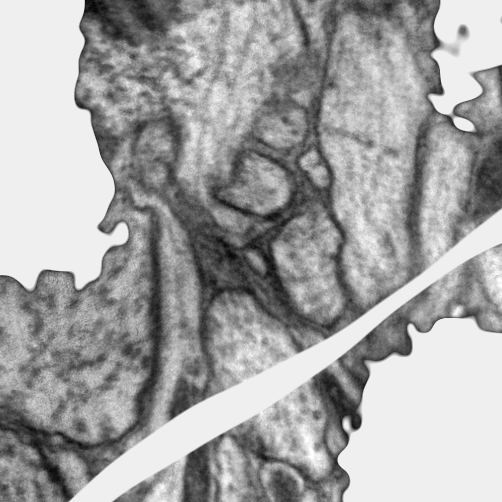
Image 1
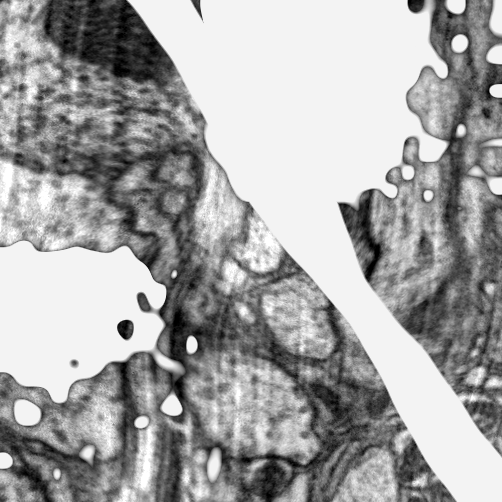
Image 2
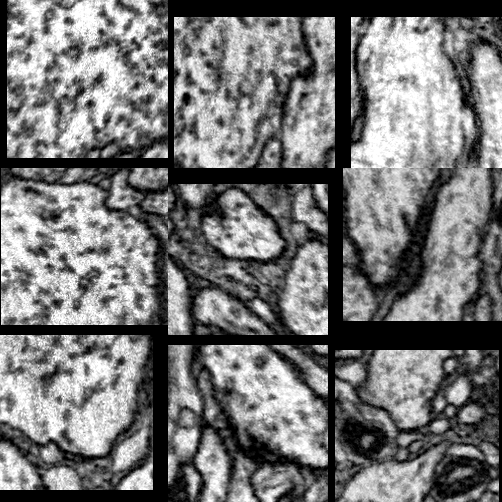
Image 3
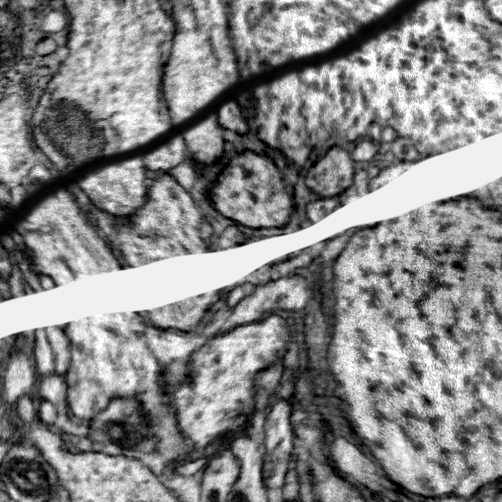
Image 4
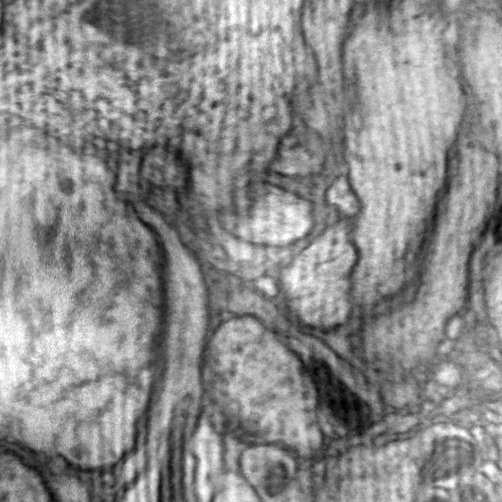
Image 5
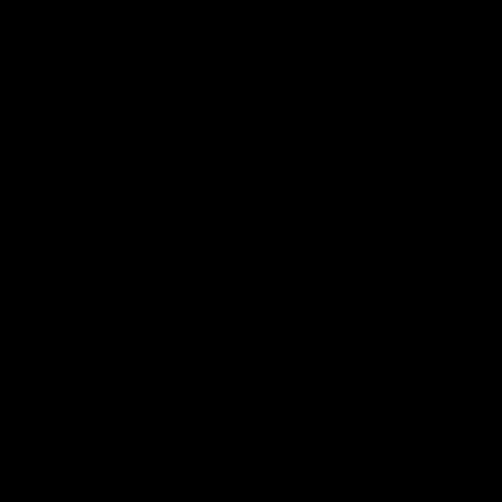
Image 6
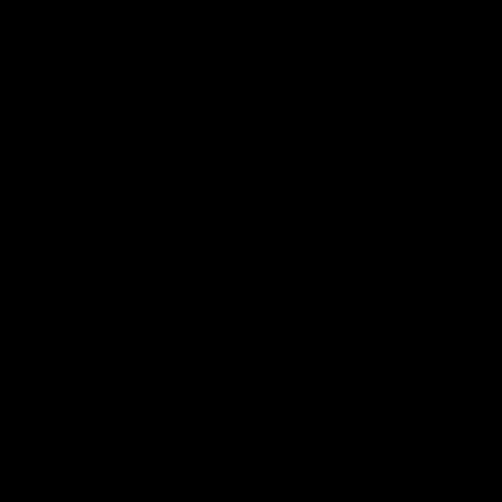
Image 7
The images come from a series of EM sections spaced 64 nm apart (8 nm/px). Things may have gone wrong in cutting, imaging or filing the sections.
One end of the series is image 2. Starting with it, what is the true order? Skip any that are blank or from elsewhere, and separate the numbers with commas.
2, 1, 5, 3, 4

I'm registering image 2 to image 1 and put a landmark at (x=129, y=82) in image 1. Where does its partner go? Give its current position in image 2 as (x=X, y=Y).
(x=141, y=114)

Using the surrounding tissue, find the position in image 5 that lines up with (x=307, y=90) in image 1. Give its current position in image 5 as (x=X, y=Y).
(x=327, y=118)

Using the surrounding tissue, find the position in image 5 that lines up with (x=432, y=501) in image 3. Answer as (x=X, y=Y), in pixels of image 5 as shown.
(x=422, y=482)

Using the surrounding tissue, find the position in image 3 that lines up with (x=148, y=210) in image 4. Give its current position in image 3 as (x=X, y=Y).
(x=348, y=249)

